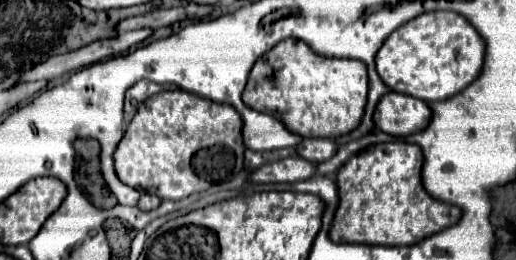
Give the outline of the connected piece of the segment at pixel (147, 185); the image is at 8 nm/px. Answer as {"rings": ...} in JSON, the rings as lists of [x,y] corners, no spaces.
{"rings":[[[175,89],[175,91],[163,91],[159,95],[153,95],[147,99],[147,103],[141,103],[137,109],[133,121],[129,123],[123,139],[117,145],[117,151],[113,155],[115,159],[115,171],[117,177],[141,191],[141,193],[155,193],[159,199],[183,199],[191,193],[199,193],[209,189],[213,183],[233,179],[243,169],[243,137],[241,137],[243,121],[239,113],[221,103],[207,101],[203,97],[197,97],[193,93]]]}

